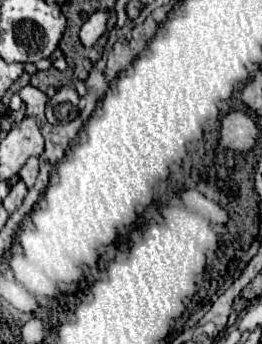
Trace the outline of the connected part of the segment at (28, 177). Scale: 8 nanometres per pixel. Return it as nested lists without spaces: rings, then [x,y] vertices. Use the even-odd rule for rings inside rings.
[[[30,157],[26,161],[26,165],[20,169],[20,179],[26,183],[26,187],[30,189],[36,181],[36,175],[38,175],[38,159],[36,157]]]

